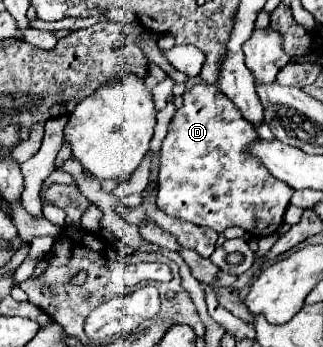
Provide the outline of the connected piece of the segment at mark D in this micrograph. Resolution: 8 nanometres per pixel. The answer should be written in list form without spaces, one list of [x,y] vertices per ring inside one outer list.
[[[199,83],[191,89],[185,89],[183,107],[171,119],[169,133],[161,149],[157,207],[171,217],[209,227],[217,233],[223,233],[227,227],[241,227],[257,239],[273,235],[283,223],[293,189],[279,179],[273,179],[273,175],[265,171],[265,165],[245,151],[245,147],[257,139],[259,135],[253,125],[243,119],[241,111],[237,111],[233,101],[219,87]]]

